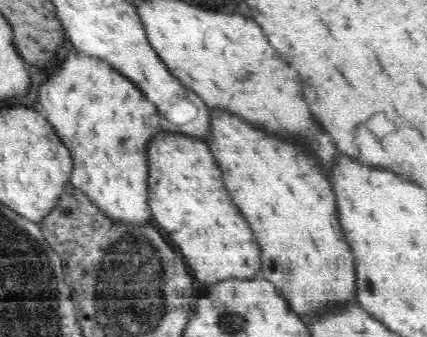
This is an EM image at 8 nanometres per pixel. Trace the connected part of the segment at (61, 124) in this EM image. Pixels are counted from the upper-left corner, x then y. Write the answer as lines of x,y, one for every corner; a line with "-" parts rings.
70,51
64,63
52,71
46,83
42,83
38,104
50,119
53,131
70,150
74,171
71,171
70,184
86,193
96,206
118,219
118,222
134,223
136,226
150,220
150,204
147,202
148,166
147,143
160,131
161,115
133,80
120,74
105,59
88,57
88,54

